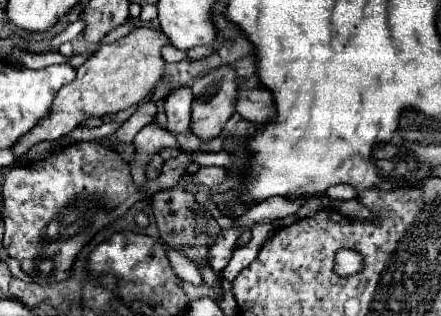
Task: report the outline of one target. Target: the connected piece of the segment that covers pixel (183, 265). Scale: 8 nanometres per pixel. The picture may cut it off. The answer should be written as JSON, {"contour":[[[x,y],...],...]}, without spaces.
{"contour":[[[167,249],[165,253],[167,253],[167,259],[171,261],[171,267],[173,267],[173,271],[175,271],[175,275],[177,275],[179,279],[189,281],[189,283],[193,283],[193,285],[201,285],[201,283],[203,283],[201,273],[197,271],[197,267],[195,267],[187,257],[183,257],[181,253],[177,253],[177,251],[173,251],[173,249]]]}

